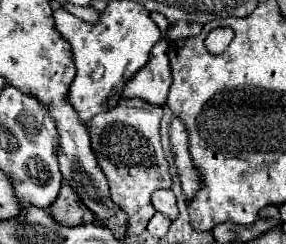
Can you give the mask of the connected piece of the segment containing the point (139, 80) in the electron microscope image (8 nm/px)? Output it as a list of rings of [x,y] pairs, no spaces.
[[[159,40],[151,50],[151,60],[141,68],[123,88],[125,98],[141,98],[153,106],[163,106],[167,102],[171,86],[171,68],[167,58],[167,42]]]

